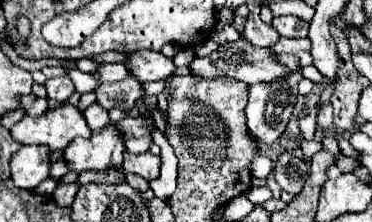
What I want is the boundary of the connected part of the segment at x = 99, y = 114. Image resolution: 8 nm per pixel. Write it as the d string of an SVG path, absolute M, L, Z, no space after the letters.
M97 103L89 105L83 115L85 115L85 119L87 119L87 123L89 123L89 127L91 127L93 131L101 131L101 129L105 129L105 125L111 123L107 109L103 109L103 107L97 105Z

